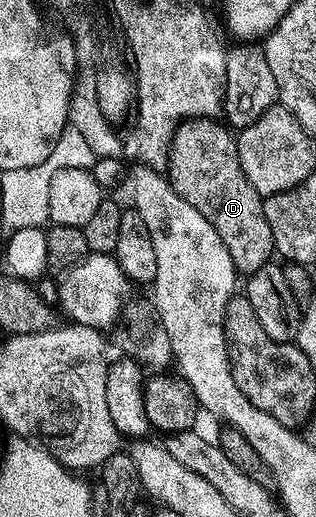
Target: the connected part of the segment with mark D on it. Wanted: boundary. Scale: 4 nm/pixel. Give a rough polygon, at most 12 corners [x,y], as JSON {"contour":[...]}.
{"contour":[[189,118],[169,140],[169,181],[217,228],[236,271],[272,261],[264,195],[236,135]]}

